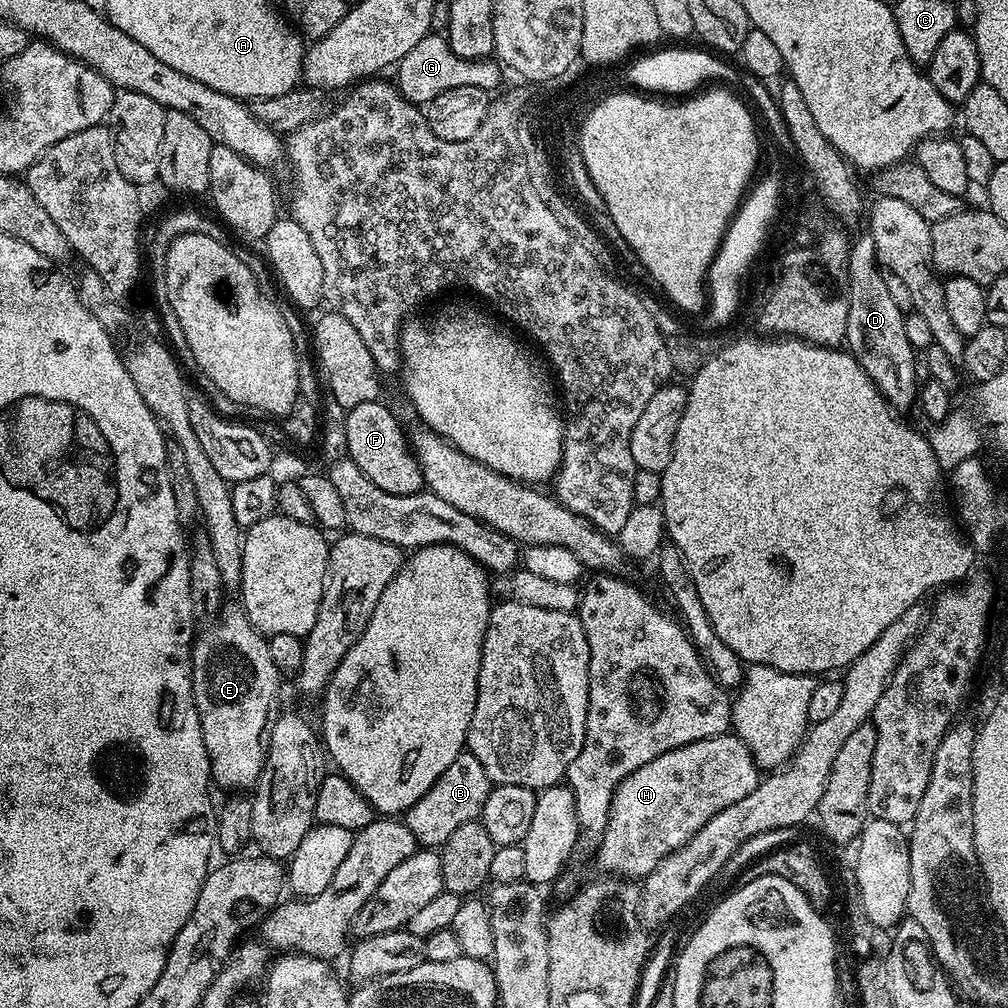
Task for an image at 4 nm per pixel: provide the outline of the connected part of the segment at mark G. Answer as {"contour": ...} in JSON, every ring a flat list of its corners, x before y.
{"contour":[[429,34,417,42,395,65,394,83,400,89,400,93,407,100,417,106,427,106,438,94,446,90,452,90,458,86,478,86,485,90,493,90,500,84,500,72,502,68,495,59,467,60,454,54,454,50,448,44,447,39,440,34]]}

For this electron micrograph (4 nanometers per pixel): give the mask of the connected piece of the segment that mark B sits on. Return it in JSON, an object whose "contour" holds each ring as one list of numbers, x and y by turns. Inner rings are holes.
{"contour":[[463,751,450,762,449,768,443,772,442,778,414,802,414,806,406,813,406,823,410,834,414,834,417,845,432,850,442,846,462,822,479,820,482,810,486,806,486,798,493,790,493,783,489,780,486,770,482,770,482,762,474,758,470,751]]}

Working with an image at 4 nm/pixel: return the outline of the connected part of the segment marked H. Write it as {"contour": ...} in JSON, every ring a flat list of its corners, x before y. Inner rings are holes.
{"contour":[[735,734,711,736,663,752,616,785,608,821,598,836,597,866,621,878,650,875,663,856,694,838,714,814,746,798,761,779,762,772,752,752]]}

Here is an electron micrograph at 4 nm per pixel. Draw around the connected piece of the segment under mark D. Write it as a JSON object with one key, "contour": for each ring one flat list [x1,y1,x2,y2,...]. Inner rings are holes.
{"contour":[[867,239,860,240,857,244,855,241,848,253,848,301,850,314,846,314,844,335,847,351,860,363,862,370,866,370,874,386,893,409,901,410,900,408,908,408,911,404,913,407,918,400,918,352,906,339,906,313,894,303,885,273,877,261,875,251,870,250]]}

